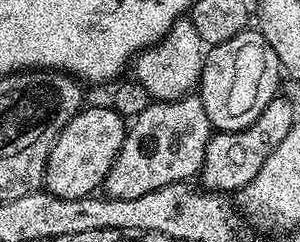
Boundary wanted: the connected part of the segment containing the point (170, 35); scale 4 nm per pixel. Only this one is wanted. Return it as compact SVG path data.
M181 16L168 31L152 46L147 46L135 55L134 81L146 88L149 99L157 102L173 102L197 89L200 73L204 67L206 45L198 36L197 29L188 16Z

